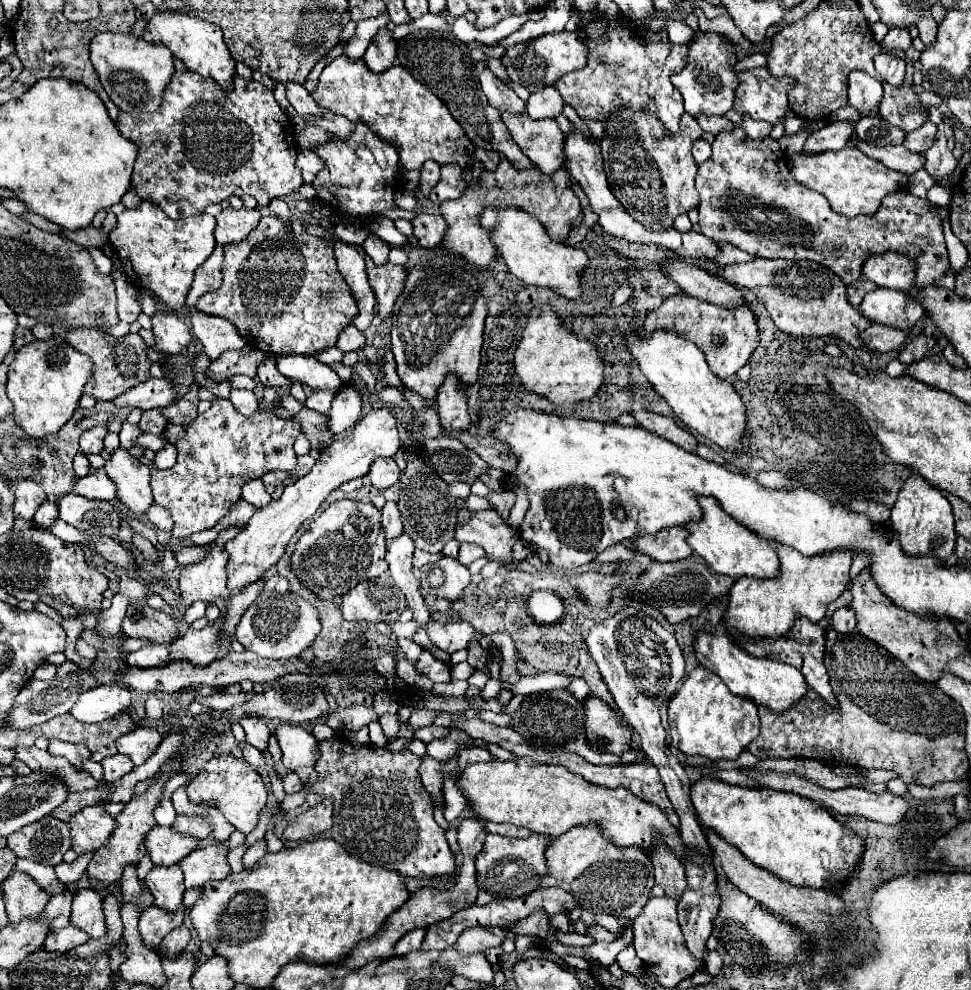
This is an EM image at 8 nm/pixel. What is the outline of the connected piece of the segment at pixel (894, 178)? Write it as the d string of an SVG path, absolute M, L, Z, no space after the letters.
M848 144L838 152L820 152L820 154L806 154L798 152L788 158L788 168L794 180L822 196L828 198L834 212L854 218L860 214L874 214L880 208L880 202L886 194L902 190L908 186L908 176L896 170L886 168L882 162L876 162L856 150L856 146Z

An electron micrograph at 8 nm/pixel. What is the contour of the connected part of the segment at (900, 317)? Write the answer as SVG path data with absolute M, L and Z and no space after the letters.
M876 288L864 296L860 312L872 322L910 330L922 318L924 308L906 292Z

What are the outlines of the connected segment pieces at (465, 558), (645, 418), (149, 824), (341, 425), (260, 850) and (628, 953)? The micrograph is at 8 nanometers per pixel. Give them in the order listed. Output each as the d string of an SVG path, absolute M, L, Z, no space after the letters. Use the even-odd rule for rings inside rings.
M461 543L459 547L458 561L464 566L470 566L474 560L484 558L486 555L484 549L476 544Z
M646 410L634 412L632 416L634 416L634 418L640 422L640 426L646 428L648 432L654 432L654 434L662 436L662 438L674 442L676 446L688 450L688 452L696 452L696 446L698 446L696 438L694 438L688 430L680 428L672 418L660 416L660 414L654 414L654 412L646 412Z
M162 778L160 782L152 784L152 788L150 788L146 794L134 796L134 798L126 804L126 808L116 816L116 822L118 822L118 824L116 824L116 830L112 830L106 846L102 846L102 848L94 854L94 858L90 860L90 864L88 864L88 876L90 876L90 878L94 878L96 882L104 884L106 888L112 888L112 886L118 886L118 884L120 884L124 866L128 866L128 864L134 864L134 866L140 864L140 860L146 856L146 848L144 848L142 840L144 840L144 834L156 826L154 816L152 816L152 810L156 808L156 804L158 804L160 798L162 798L162 788L164 788L164 784L166 784L166 780Z
M350 388L342 390L332 402L332 408L328 412L326 430L330 430L334 436L344 434L360 418L360 408L362 408L360 394Z
M258 842L258 844L250 846L250 848L246 850L246 854L242 856L244 868L246 868L246 870L252 870L254 864L256 864L264 854L266 854L266 842Z
M628 944L620 954L618 954L618 964L624 972L630 974L644 974L644 966L640 966L640 958L636 958L636 950L632 944Z

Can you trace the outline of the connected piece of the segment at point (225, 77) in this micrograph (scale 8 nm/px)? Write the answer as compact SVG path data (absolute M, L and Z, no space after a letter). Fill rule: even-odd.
M154 12L154 16L148 20L146 30L142 38L150 42L162 42L166 44L176 58L180 58L190 72L198 72L202 76L208 76L216 80L220 86L230 88L232 86L232 76L234 76L234 60L222 40L222 30L220 26L212 22L204 22L202 18L184 14L184 12Z

